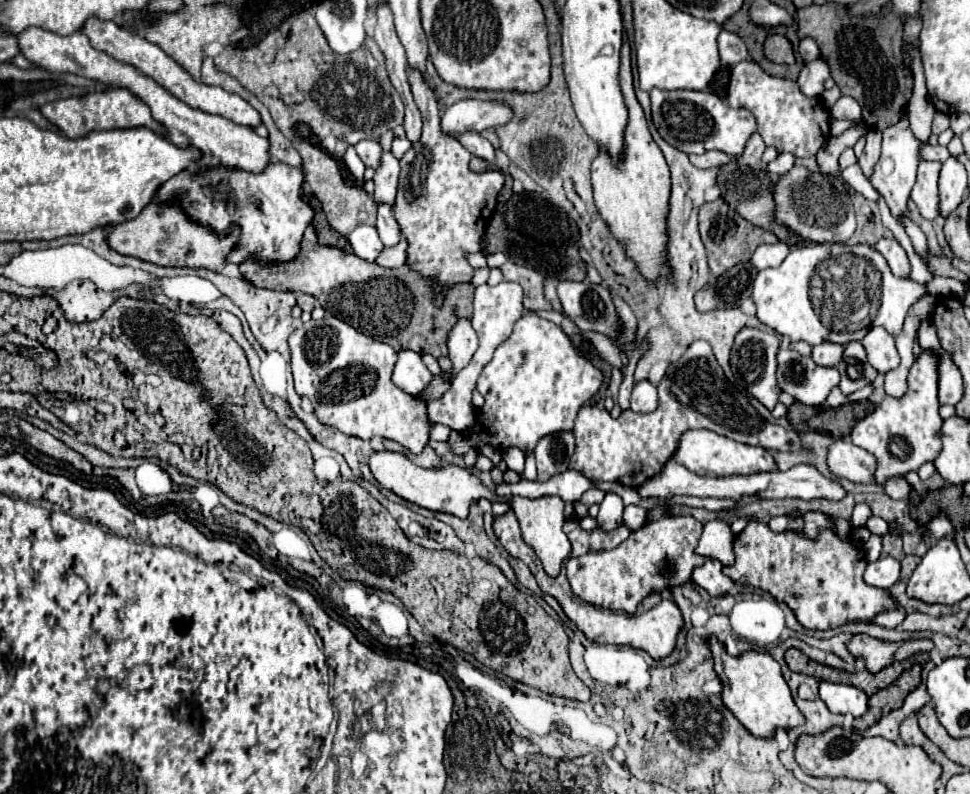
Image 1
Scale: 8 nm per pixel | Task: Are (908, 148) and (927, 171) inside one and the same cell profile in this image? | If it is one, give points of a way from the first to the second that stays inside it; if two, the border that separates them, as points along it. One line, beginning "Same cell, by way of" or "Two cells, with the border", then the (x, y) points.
Two cells, with the border (910, 199), (910, 194), (912, 193), (912, 188), (914, 187), (917, 178), (917, 167), (918, 164), (921, 162), (921, 159)

